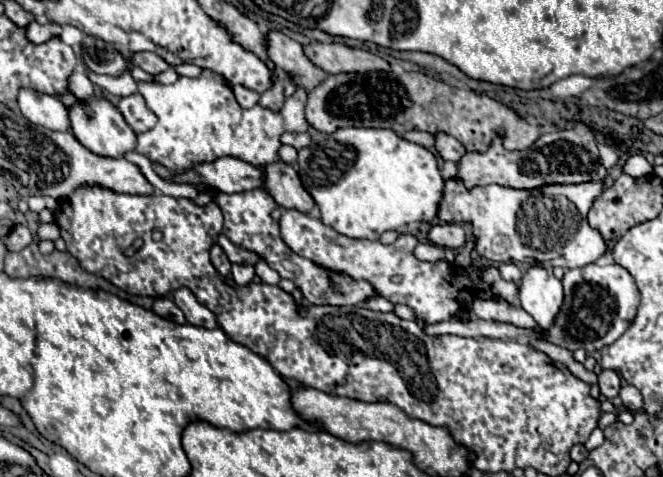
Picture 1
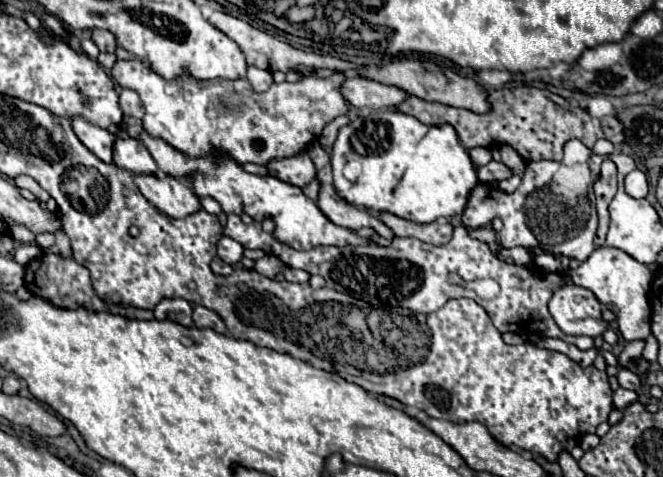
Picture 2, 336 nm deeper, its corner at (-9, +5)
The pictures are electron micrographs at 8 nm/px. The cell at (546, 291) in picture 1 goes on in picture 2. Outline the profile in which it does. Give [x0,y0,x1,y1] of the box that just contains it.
[549,283,609,339]

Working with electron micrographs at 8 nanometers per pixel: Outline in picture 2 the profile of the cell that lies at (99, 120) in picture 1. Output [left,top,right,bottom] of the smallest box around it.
[113,139,157,175]

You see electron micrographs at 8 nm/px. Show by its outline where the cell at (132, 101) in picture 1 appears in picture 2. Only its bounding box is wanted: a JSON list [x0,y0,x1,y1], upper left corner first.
[119,89,143,119]

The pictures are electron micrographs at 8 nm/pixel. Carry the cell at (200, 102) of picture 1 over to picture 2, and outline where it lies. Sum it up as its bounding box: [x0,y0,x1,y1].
[111,59,349,165]

